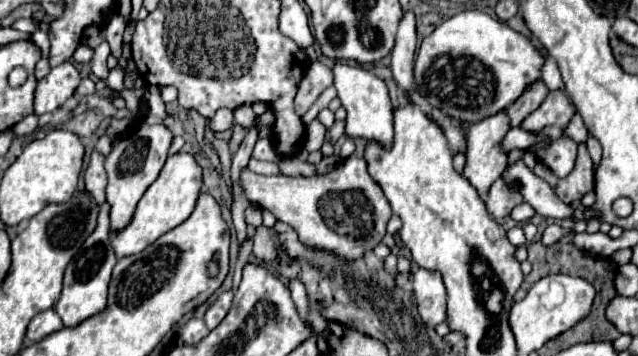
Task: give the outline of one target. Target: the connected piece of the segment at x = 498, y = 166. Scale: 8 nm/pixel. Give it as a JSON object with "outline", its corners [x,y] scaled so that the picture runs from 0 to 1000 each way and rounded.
{"outline":[[[790,317],[765,329],[740,351],[734,368],[730,463],[724,492],[740,514],[755,559],[796,463],[796,435],[784,430],[790,374],[796,374],[796,329],[790,329]]]}

